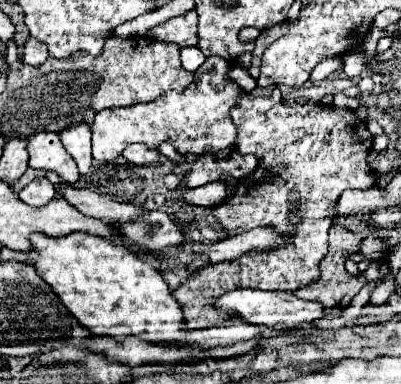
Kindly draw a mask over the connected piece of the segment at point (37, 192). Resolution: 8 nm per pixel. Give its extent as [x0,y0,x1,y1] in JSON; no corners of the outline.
[19,178,57,206]

